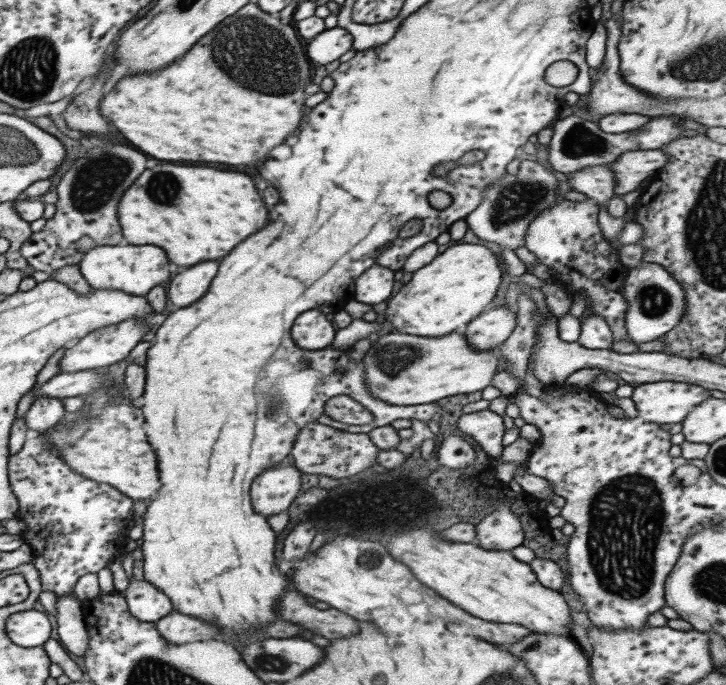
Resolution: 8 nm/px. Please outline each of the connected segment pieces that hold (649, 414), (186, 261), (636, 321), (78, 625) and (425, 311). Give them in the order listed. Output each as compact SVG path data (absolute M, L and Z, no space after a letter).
M671 381L647 382L633 386L633 392L630 396L637 410L637 417L645 424L651 423L660 427L681 422L695 406L709 397L708 389L693 384Z
M157 164L143 170L123 192L117 214L125 244L159 246L175 266L193 266L221 258L267 222L267 210L249 176L173 164Z
M641 262L628 269L623 279L622 295L626 300L627 314L623 325L631 342L645 343L663 338L679 324L685 312L684 292L678 282L662 266L654 262Z
M74 593L56 596L54 604L55 632L59 642L69 652L81 656L88 647L88 634L81 602Z
M449 243L429 264L412 272L410 280L389 300L384 312L385 325L392 332L421 338L441 338L455 331L463 333L467 324L482 314L499 288L501 268L493 254L484 245Z

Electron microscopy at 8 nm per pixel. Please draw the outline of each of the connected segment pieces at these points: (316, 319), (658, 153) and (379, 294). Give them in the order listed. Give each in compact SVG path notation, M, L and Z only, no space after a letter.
M307 310L295 318L291 326L291 338L297 348L321 353L323 348L331 345L335 330L324 315L325 312L319 310Z
M628 150L620 154L611 164L616 180L615 195L627 194L647 176L654 176L657 170L668 163L668 156L661 150Z
M373 265L354 282L353 298L365 305L376 305L391 296L394 271Z

